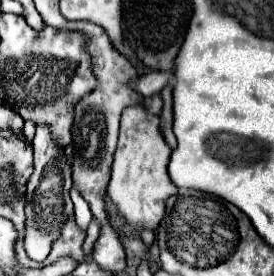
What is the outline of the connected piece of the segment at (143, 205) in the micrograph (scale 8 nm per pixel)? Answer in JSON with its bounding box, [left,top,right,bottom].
[107,106,177,230]

